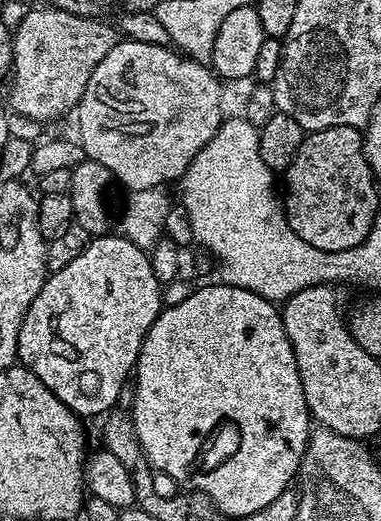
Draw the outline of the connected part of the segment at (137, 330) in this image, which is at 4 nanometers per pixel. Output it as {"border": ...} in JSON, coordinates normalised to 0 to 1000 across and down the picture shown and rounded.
{"border":[[[294,449],[244,457],[163,516],[129,526],[100,570],[89,570],[47,639],[42,685],[50,702],[89,716],[89,724],[100,724],[100,731],[110,731],[163,777],[213,800],[270,798],[312,775],[304,772],[315,766],[315,749],[349,718],[373,655],[425,595],[425,547],[415,532],[404,532],[396,495],[325,451]]]}

